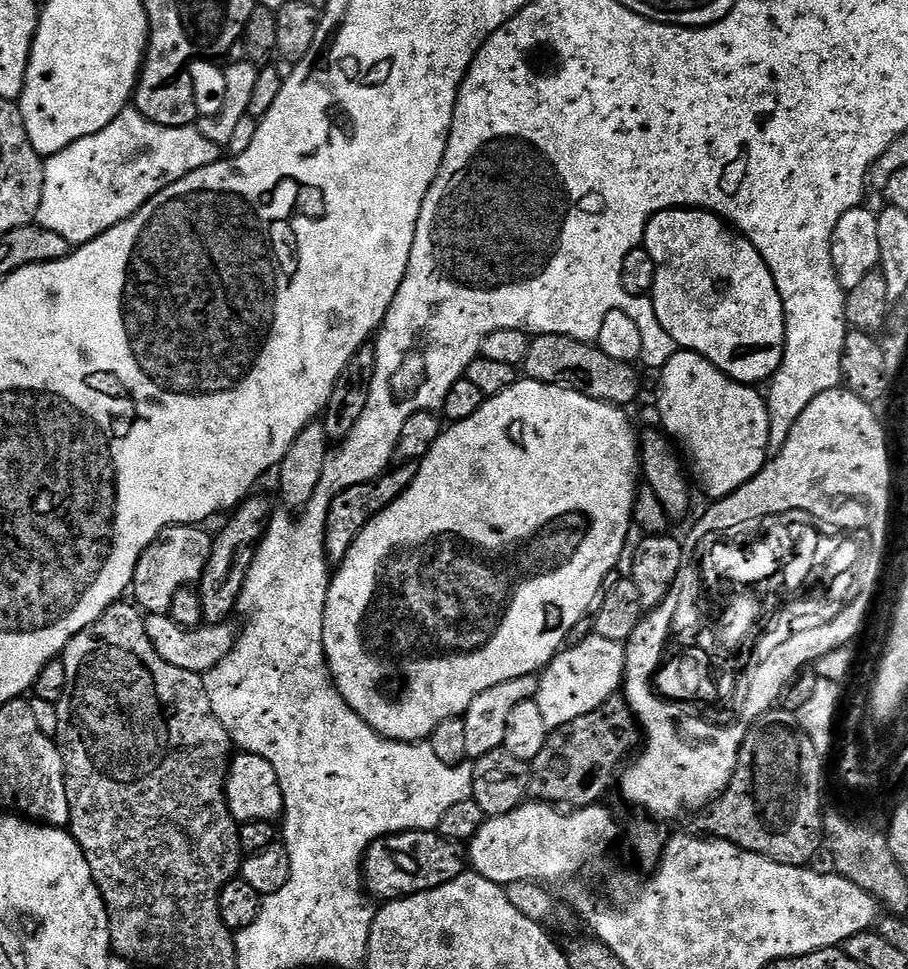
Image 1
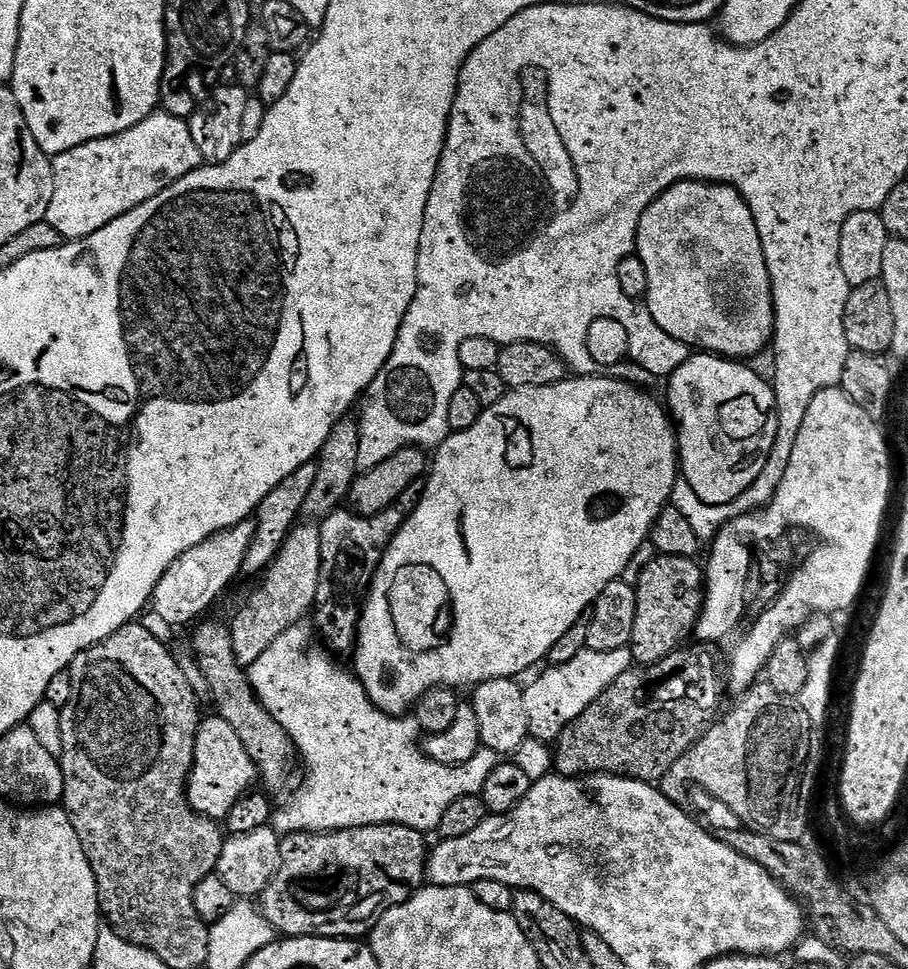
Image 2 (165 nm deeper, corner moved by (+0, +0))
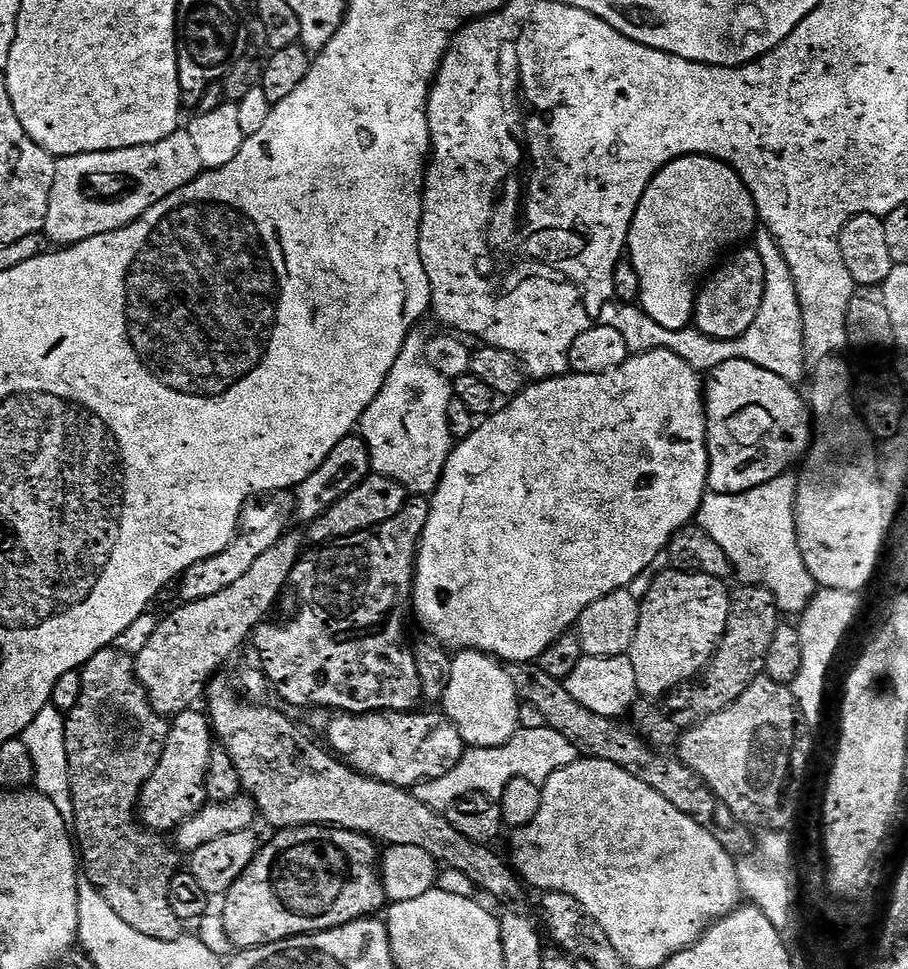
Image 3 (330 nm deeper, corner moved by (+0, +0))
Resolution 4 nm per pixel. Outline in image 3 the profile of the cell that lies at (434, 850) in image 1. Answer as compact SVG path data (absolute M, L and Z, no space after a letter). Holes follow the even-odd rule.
M323 824L285 828L275 835L265 848L263 845L257 851L242 878L238 878L238 882L234 882L222 897L224 929L233 949L261 948L295 936L306 936L310 932L341 928L355 920L375 917L379 913L376 911L385 907L386 897L376 869L378 844L371 836L345 828L326 828Z

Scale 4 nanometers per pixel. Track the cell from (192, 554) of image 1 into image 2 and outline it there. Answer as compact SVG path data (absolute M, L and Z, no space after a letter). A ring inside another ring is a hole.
M249 518L216 532L198 542L198 546L182 553L166 570L166 574L162 574L150 601L151 611L156 611L157 618L164 624L191 625L199 621L207 613L204 611L231 586L232 579L241 575L242 562L255 529L255 519Z

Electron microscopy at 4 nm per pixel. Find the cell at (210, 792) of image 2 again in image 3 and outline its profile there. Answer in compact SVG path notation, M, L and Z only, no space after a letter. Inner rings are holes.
M189 710L171 717L162 758L140 792L138 819L144 827L157 834L172 834L204 807L204 783L213 743L212 725L203 711Z

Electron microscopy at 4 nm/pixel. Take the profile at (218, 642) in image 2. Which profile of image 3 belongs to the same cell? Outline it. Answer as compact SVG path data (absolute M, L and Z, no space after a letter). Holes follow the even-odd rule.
M224 674L208 681L206 715L215 739L234 762L241 789L256 805L262 820L273 824L273 829L323 824L326 828L360 832L384 846L418 846L418 850L433 856L437 865L462 870L481 893L489 892L496 900L519 898L521 885L515 871L505 857L503 860L498 853L491 852L489 845L475 844L466 834L458 834L447 815L418 802L409 789L364 776L348 767L327 747L319 748L290 717L260 704L264 702L245 698L233 681L232 684Z

